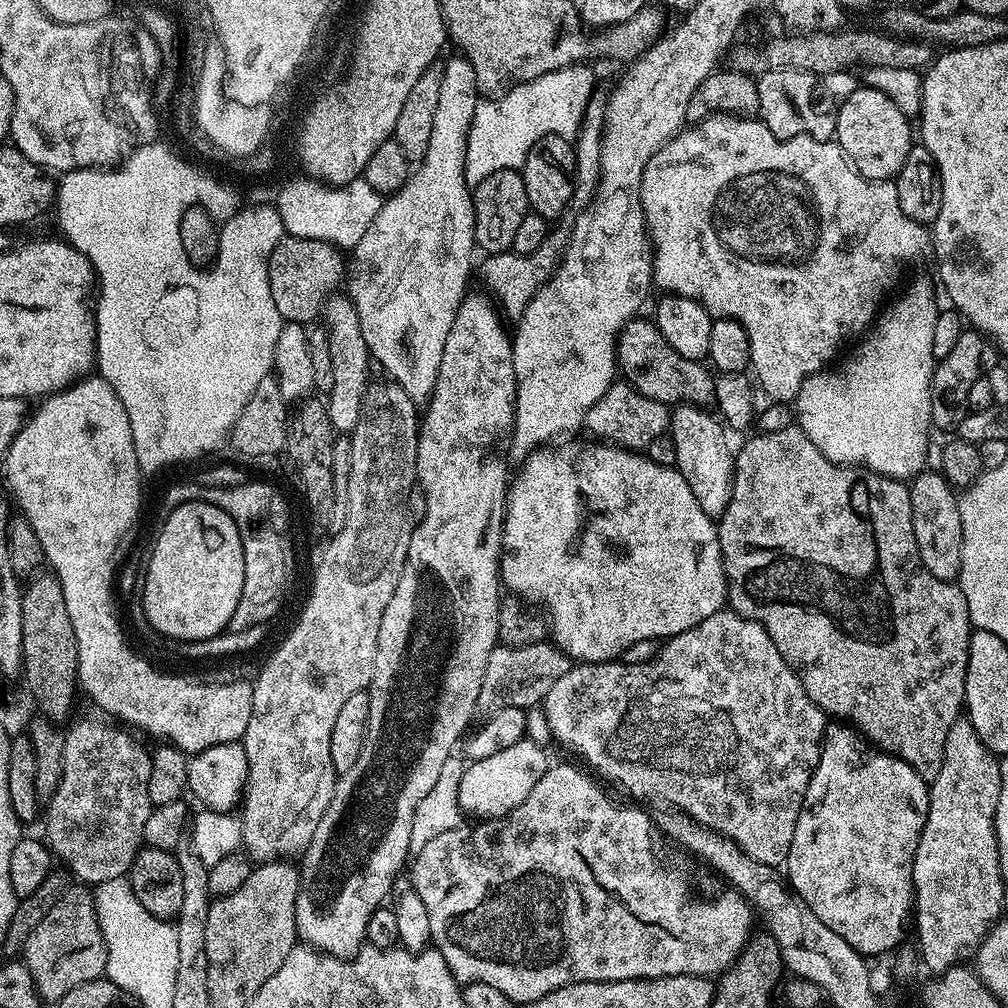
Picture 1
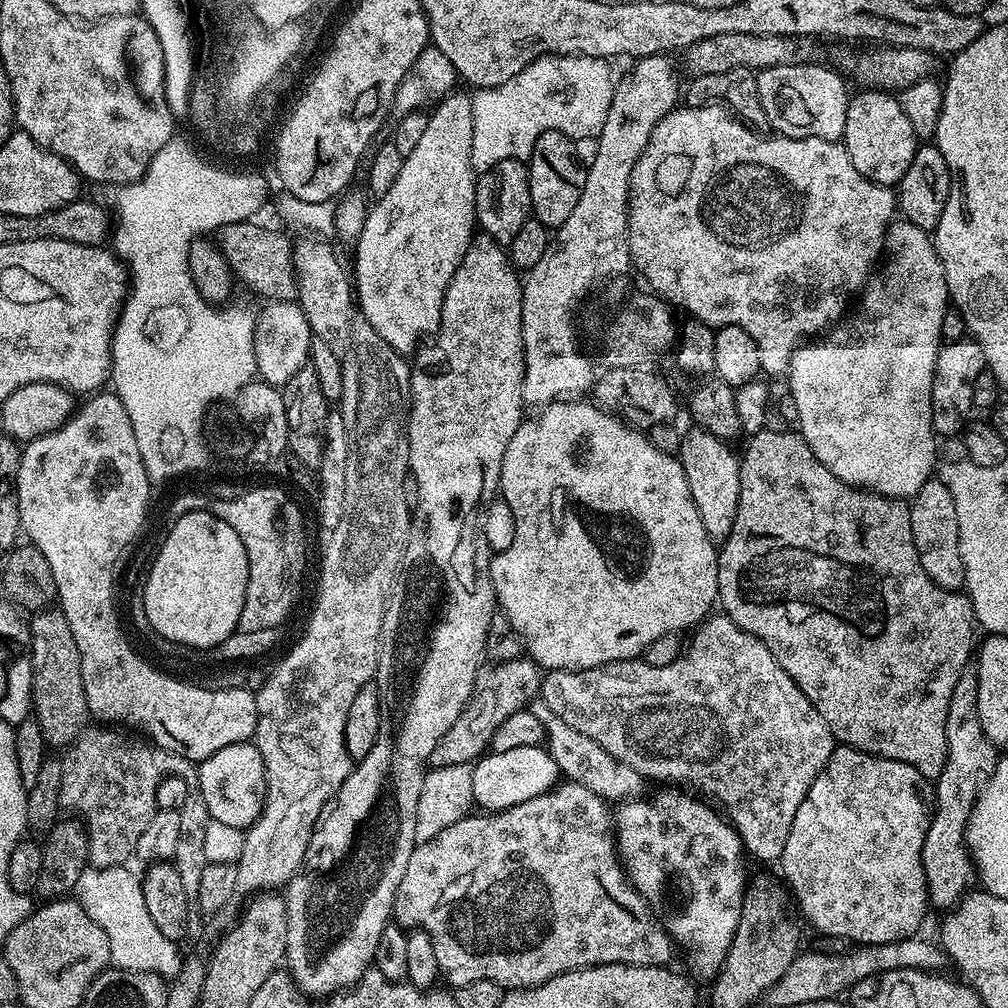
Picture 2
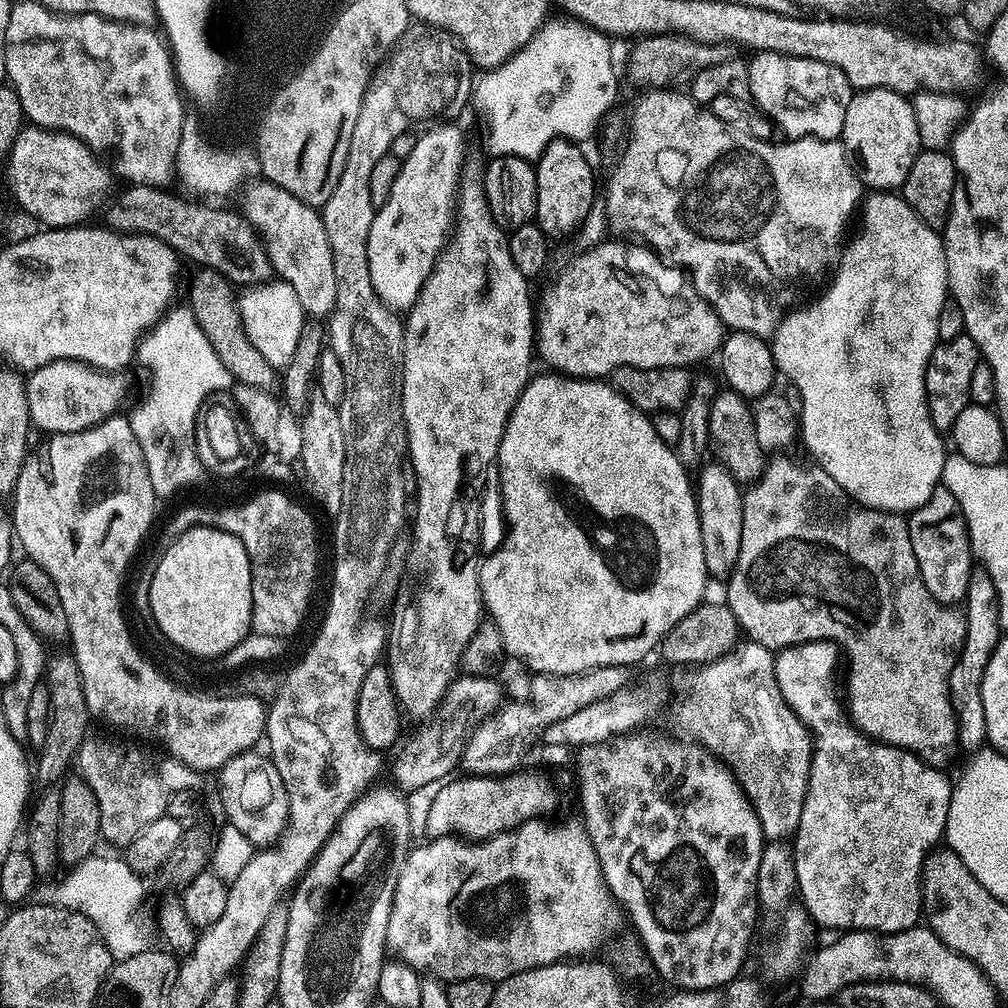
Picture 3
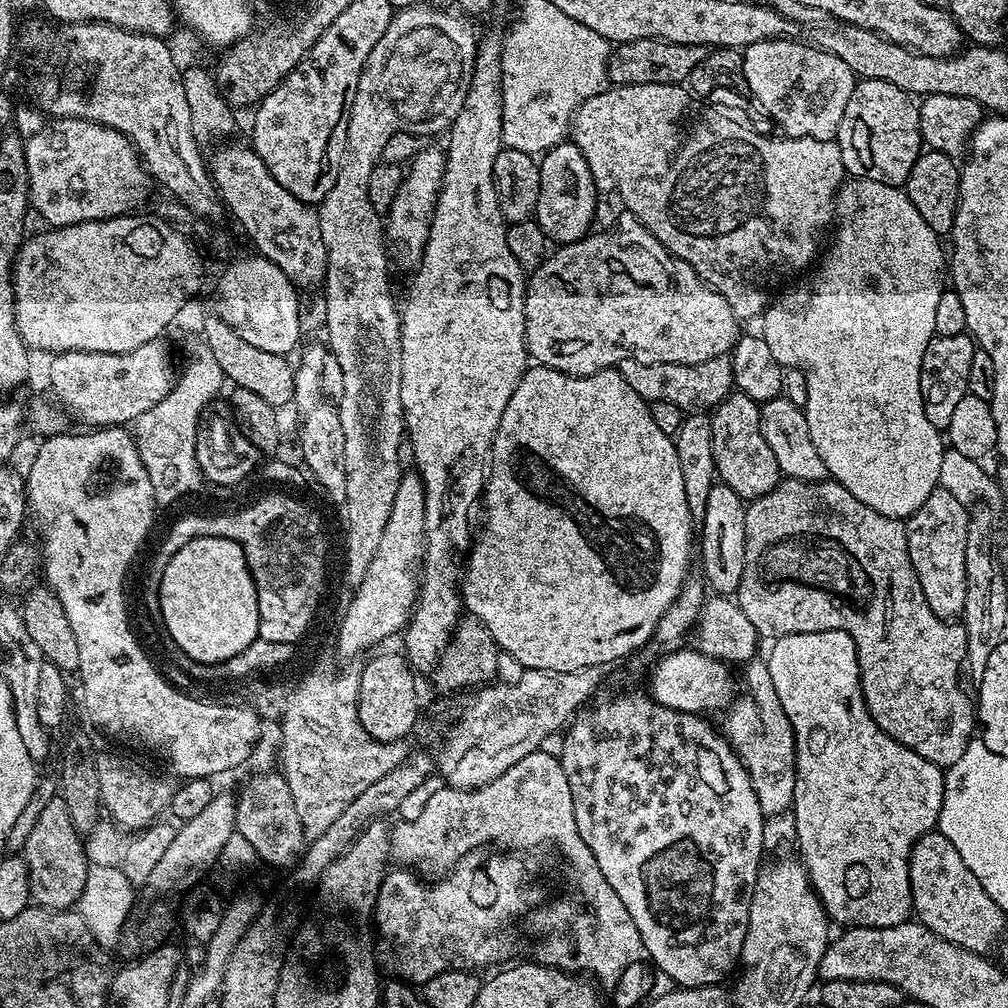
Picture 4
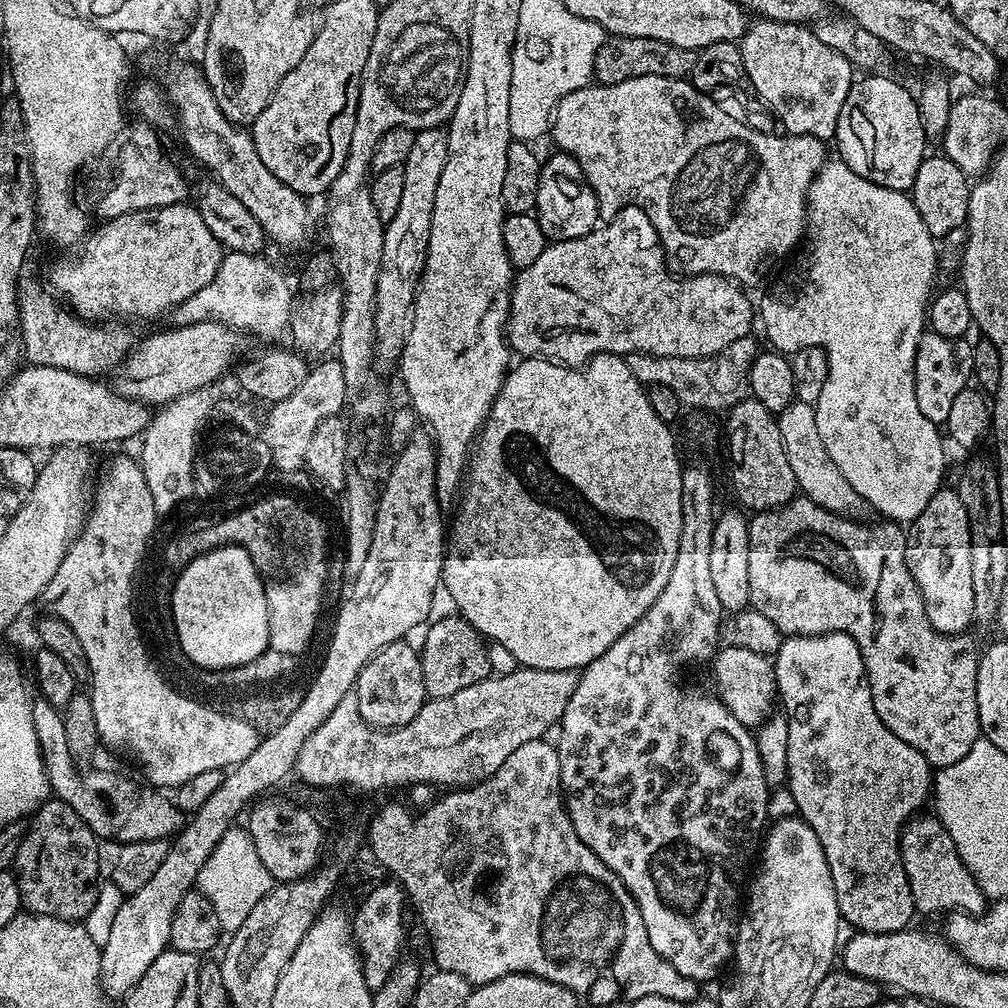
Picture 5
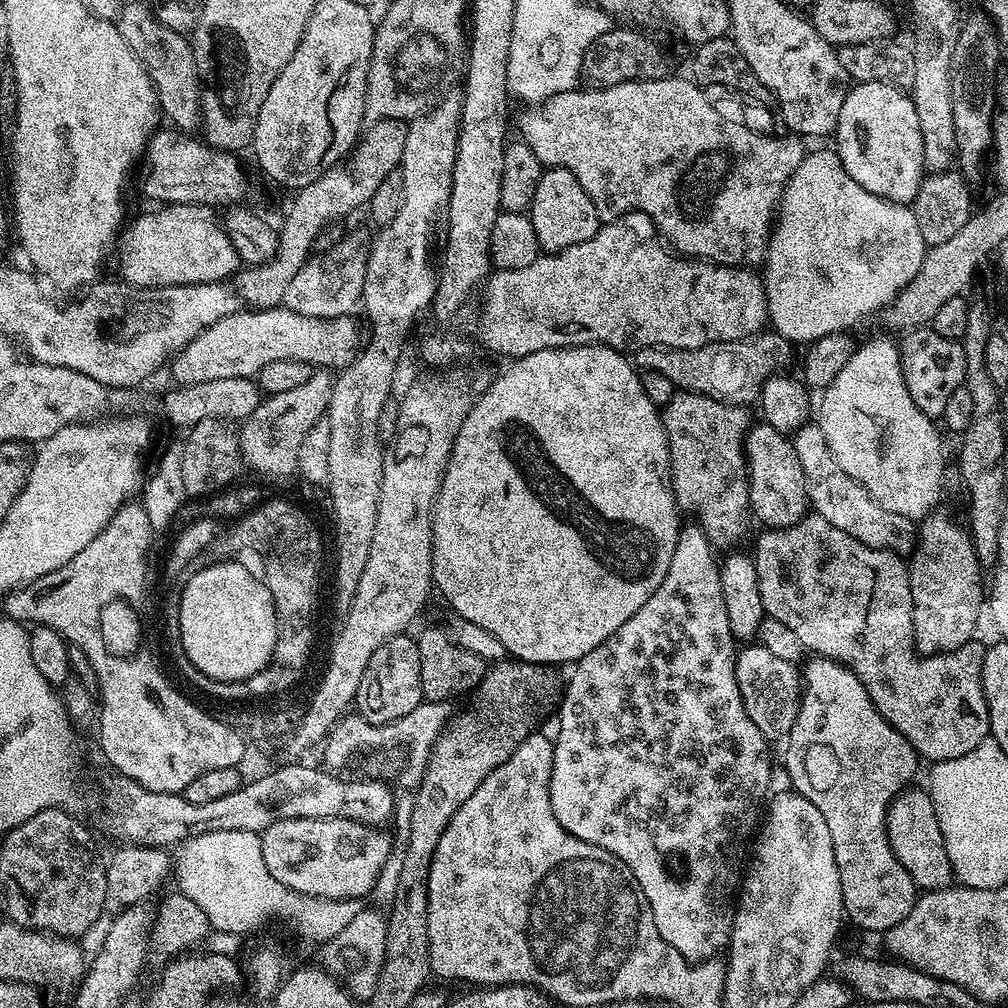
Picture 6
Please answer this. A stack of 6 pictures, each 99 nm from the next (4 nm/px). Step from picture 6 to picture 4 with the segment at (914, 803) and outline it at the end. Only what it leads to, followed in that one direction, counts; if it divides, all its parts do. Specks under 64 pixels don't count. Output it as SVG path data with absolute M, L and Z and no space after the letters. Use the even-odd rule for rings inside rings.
M939 830L922 834L912 847L908 865L912 910L919 923L938 934L938 938L946 938L946 942L954 942L971 952L988 954L991 948L993 951L997 947L998 941L1005 935L1006 913L996 905L994 898L990 898L990 894L986 894L986 890L982 890L982 882L978 882L970 866L962 862L950 838L943 836Z

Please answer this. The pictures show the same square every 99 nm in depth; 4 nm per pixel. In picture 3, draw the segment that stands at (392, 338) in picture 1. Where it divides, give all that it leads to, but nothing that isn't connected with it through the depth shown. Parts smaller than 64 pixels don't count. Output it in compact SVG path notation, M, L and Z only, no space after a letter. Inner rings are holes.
M440 122L417 135L414 150L410 150L406 159L400 161L398 179L390 190L390 198L386 198L383 206L376 209L376 217L370 226L366 246L370 282L374 282L380 301L396 314L407 313L416 305L420 291L430 278L454 228L458 193L462 187L460 175L464 172L464 136L454 125L452 122Z

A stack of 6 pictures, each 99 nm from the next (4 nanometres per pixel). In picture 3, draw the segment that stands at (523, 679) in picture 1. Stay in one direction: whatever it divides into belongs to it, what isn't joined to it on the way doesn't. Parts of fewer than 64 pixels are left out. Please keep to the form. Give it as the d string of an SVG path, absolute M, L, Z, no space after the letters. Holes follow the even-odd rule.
M457 675L448 687L443 703L436 709L428 733L414 737L397 758L392 768L392 774L397 780L395 783L405 793L409 793L430 782L447 781L455 773L452 771L461 767L469 740L491 716L500 711L505 700L506 695L500 687L499 679L491 676Z

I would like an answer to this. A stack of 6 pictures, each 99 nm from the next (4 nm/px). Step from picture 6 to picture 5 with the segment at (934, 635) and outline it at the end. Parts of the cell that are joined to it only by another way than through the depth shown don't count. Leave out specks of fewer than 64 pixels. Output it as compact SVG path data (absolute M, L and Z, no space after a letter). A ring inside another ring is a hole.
M941 486L926 508L907 525L904 537L906 566L922 594L926 618L936 632L958 636L974 624L974 581L970 575L970 522L955 487Z

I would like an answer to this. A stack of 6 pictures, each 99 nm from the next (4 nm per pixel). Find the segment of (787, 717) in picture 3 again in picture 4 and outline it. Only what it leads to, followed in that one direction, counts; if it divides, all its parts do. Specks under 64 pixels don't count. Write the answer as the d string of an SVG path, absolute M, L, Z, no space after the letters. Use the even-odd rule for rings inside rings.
M760 658L753 659L751 663L752 688L756 688L756 700L760 700L760 704L764 704L764 720L768 720L764 736L768 736L768 732L772 732L772 736L776 736L776 740L780 740L780 744L776 744L776 748L780 748L780 752L760 752L760 756L748 756L748 760L752 760L752 768L748 773L765 817L783 817L791 809L796 789L796 735L792 733L790 722L784 724L786 714L780 716L782 702L778 702L774 682L770 682L770 670L767 663Z

